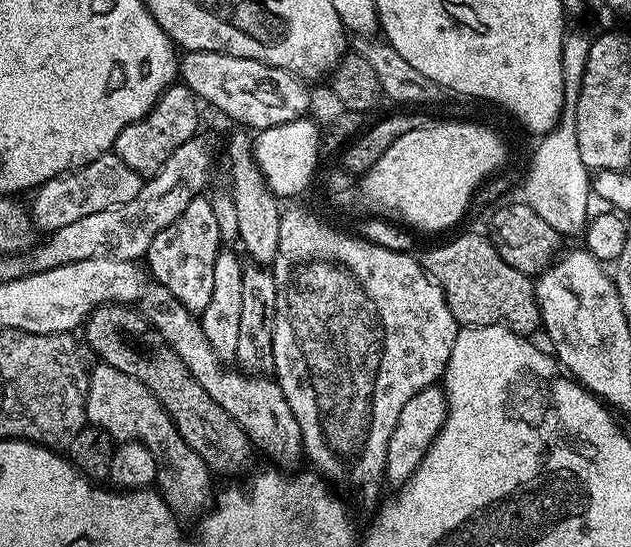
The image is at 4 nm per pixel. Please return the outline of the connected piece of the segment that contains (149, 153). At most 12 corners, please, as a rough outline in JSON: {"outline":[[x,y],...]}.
{"outline":[[168,87],[113,154],[154,174],[199,133],[199,99]]}

